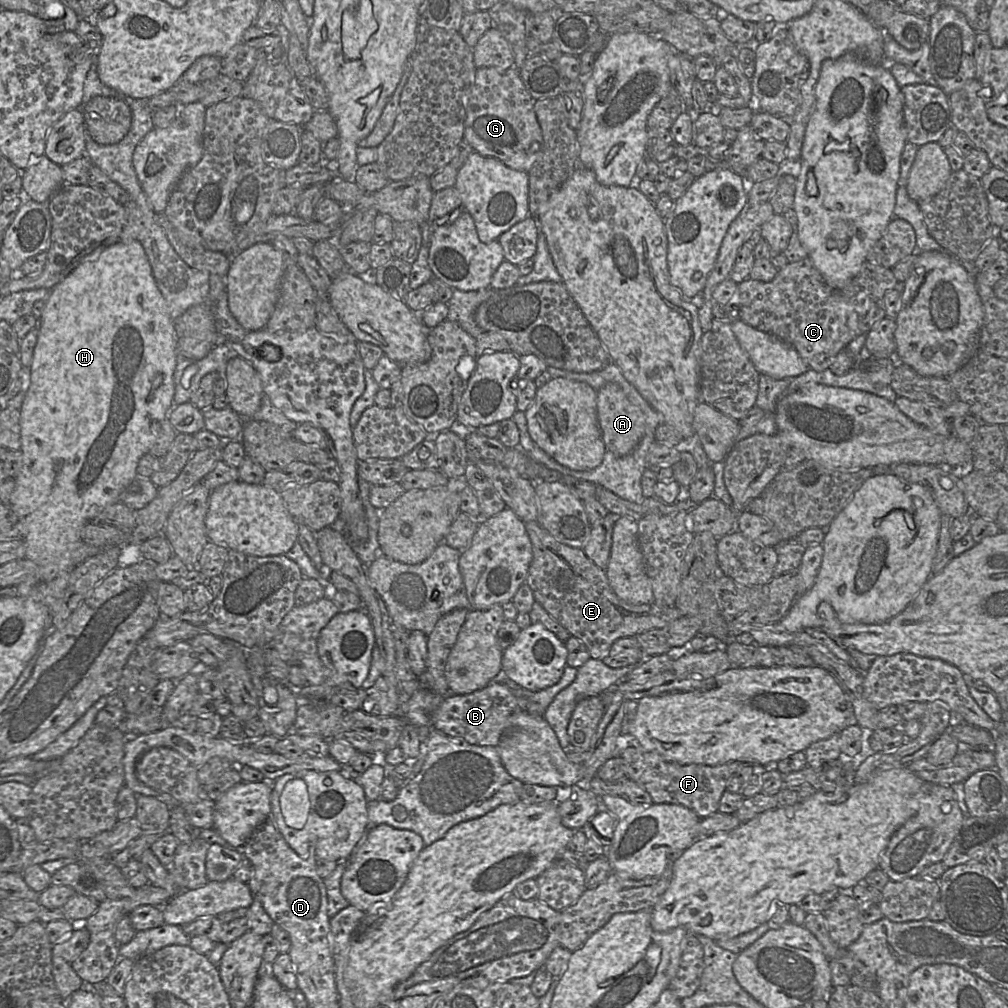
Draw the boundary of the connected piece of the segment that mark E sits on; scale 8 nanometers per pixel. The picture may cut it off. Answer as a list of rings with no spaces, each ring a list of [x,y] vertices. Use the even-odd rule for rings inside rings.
[[[537,521],[524,524],[533,553],[526,583],[535,601],[586,646],[592,659],[602,660],[618,639],[662,629],[682,616],[675,606],[665,607],[655,603],[632,605],[621,600],[611,588],[606,572],[597,567],[582,548],[558,542]]]

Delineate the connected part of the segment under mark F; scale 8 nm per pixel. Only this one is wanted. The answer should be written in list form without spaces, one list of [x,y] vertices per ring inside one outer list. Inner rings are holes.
[[[630,745],[624,750],[619,751],[622,760],[625,777],[636,782],[644,788],[652,797],[656,804],[678,804],[694,811],[701,819],[710,816],[719,809],[720,799],[726,791],[726,785],[731,776],[739,771],[744,765],[751,765],[740,761],[732,761],[717,766],[705,764],[679,764],[664,759],[660,754],[648,751],[639,745]]]

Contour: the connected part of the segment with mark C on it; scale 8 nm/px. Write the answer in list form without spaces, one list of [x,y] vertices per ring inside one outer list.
[[[806,258],[797,263],[789,263],[778,271],[773,281],[744,280],[738,284],[736,296],[738,296],[741,321],[791,345],[811,370],[821,372],[830,369],[837,354],[852,340],[867,334],[877,322],[886,317],[884,295],[894,290],[897,282],[891,269],[866,261],[847,286],[835,290],[825,282],[811,259]]]

